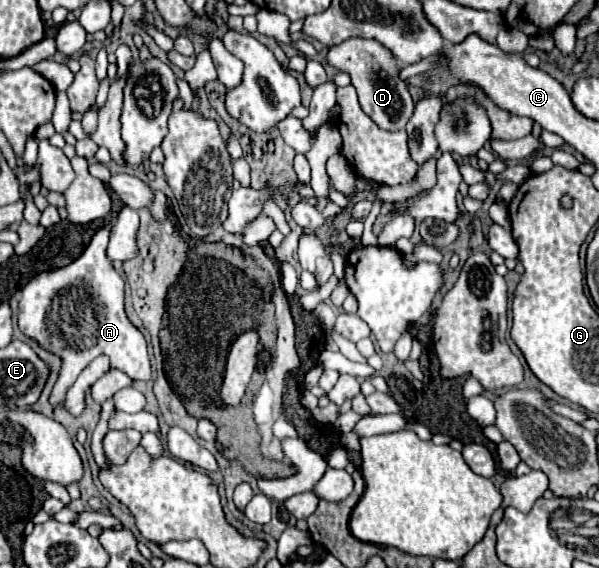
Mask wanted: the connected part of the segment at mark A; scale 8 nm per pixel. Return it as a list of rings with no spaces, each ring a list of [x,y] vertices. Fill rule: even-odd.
[[[102,226],[80,258],[64,268],[40,272],[22,288],[18,302],[18,326],[22,334],[56,354],[62,362],[50,394],[52,406],[64,402],[66,392],[80,372],[100,354],[110,358],[110,370],[122,370],[136,380],[152,376],[146,338],[124,312],[124,280],[106,256],[108,238],[110,226]]]

